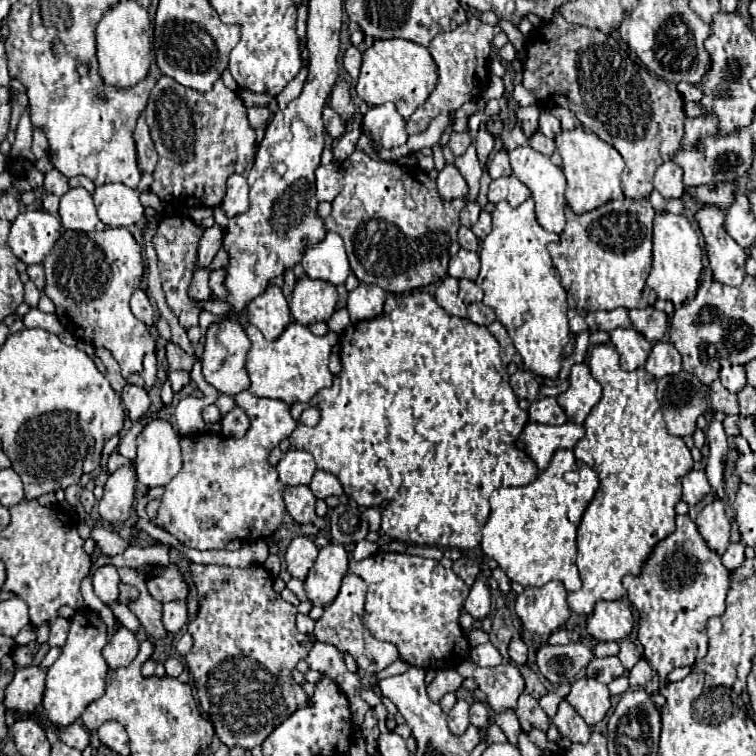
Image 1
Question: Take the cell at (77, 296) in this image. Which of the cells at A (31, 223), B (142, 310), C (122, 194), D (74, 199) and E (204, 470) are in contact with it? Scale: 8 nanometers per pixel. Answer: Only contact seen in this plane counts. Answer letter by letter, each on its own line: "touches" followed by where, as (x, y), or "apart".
A: touches (53, 247)
B: touches (132, 311)
C: touches (116, 227)
D: touches (83, 231)
E: apart

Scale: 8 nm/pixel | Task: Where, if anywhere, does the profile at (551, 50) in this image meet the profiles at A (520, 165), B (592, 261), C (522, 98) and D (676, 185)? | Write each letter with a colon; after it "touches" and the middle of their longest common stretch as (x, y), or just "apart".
A: apart
B: touches (635, 199)
C: touches (530, 91)
D: touches (656, 170)

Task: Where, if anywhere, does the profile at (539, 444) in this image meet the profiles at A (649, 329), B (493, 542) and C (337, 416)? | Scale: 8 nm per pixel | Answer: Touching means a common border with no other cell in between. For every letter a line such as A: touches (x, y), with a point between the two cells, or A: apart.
A: apart
B: touches (552, 456)
C: touches (525, 449)

